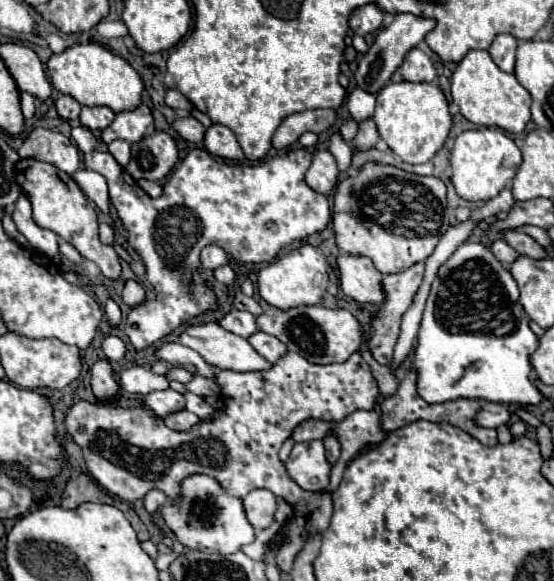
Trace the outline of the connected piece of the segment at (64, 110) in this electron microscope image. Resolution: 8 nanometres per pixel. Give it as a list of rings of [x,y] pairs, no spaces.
[[[62,95],[62,97],[56,101],[56,109],[58,109],[58,115],[60,115],[62,119],[70,121],[70,119],[78,119],[82,105],[80,105],[74,97]]]

